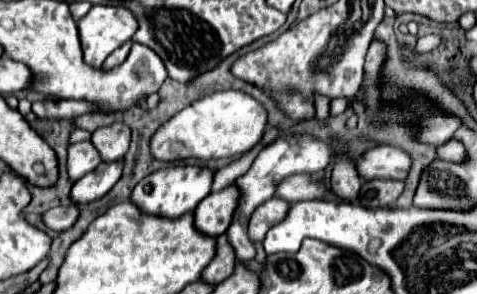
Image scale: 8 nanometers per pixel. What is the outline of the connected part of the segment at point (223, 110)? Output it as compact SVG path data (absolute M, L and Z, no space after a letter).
M220 90L194 100L190 106L170 118L150 142L152 154L158 160L184 158L232 158L252 150L264 136L268 122L266 108L242 90Z

